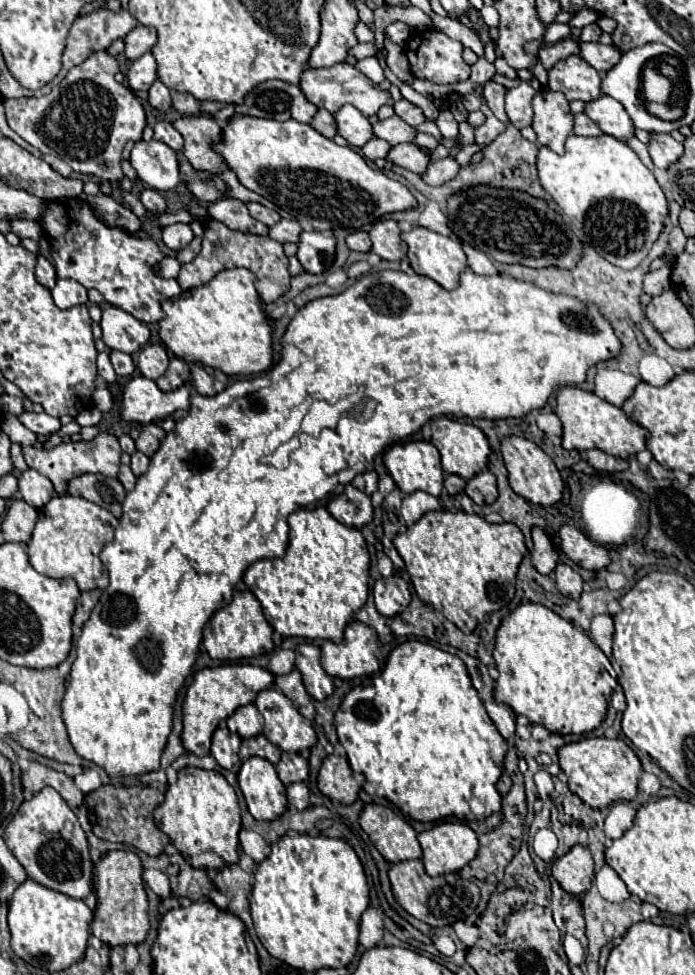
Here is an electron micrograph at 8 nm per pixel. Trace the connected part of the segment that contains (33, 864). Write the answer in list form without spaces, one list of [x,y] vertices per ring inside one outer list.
[[[44,787],[30,801],[24,801],[4,831],[4,841],[28,877],[52,891],[84,899],[92,889],[92,859],[86,835],[68,803],[56,789]]]

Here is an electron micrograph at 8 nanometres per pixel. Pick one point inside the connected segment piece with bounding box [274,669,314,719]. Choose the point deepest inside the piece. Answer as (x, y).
(290, 684)

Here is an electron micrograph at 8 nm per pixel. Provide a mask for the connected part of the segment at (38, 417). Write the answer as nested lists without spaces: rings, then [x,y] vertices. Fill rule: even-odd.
[[[24,411],[18,421],[28,427],[36,435],[52,435],[60,429],[60,419],[48,415],[48,413],[34,413],[34,411]]]

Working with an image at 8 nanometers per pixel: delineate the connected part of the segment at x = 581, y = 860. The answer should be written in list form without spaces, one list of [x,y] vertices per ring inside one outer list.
[[[572,847],[566,855],[558,857],[552,863],[552,877],[560,887],[572,895],[584,893],[590,889],[594,879],[594,859],[586,847]]]

